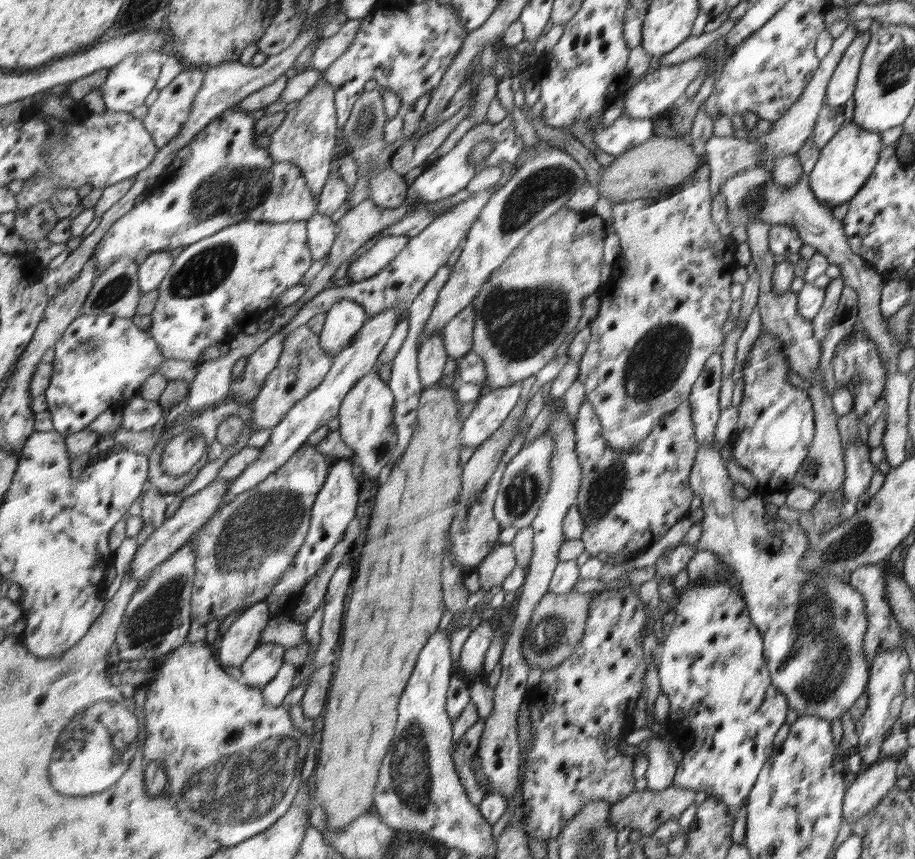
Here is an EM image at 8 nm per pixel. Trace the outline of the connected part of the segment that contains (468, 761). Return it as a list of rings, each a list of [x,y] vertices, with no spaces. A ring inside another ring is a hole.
[[[478,718],[478,722],[464,733],[464,736],[460,738],[456,746],[453,746],[451,750],[451,757],[455,761],[455,769],[459,771],[469,798],[476,805],[481,804],[487,795],[487,792],[482,789],[482,785],[478,783],[472,766],[472,759],[477,754],[484,726],[486,726],[485,720]]]

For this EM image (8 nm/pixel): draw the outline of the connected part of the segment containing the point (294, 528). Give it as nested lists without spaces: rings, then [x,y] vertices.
[[[304,443],[274,474],[255,488],[240,494],[238,498],[216,513],[192,538],[197,550],[197,584],[192,598],[192,616],[196,621],[209,623],[226,620],[230,614],[247,610],[265,601],[275,589],[284,570],[292,564],[294,555],[304,542],[310,526],[310,511],[318,491],[330,472],[324,454],[316,447]]]

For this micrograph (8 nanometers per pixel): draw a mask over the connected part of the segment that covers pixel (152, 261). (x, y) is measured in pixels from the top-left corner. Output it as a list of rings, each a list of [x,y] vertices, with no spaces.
[[[171,251],[151,253],[139,268],[143,292],[159,290],[174,265],[175,258],[172,256]]]

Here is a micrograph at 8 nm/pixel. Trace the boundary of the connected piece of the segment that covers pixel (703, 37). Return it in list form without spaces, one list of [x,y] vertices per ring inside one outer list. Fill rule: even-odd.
[[[727,19],[722,25],[703,32],[700,35],[692,35],[692,38],[684,40],[680,46],[676,46],[674,50],[670,50],[661,57],[656,58],[660,60],[659,68],[670,66],[676,63],[684,62],[689,58],[697,57],[705,48],[709,47],[716,39],[724,36],[736,25],[738,19]]]

